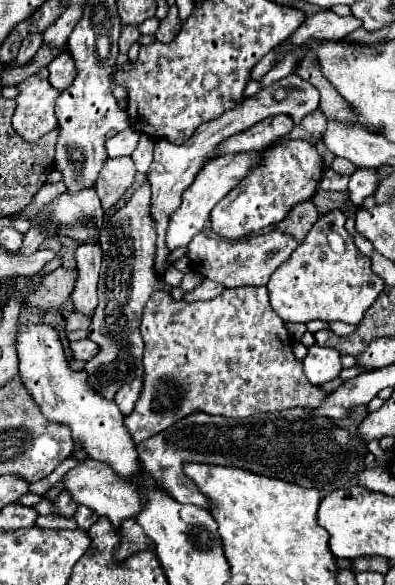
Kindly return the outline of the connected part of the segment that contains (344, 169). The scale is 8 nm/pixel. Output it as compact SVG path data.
M336 157L331 165L332 170L336 170L338 174L344 174L344 176L350 176L350 174L354 174L356 170L358 170L358 166L354 166L352 162L348 160Z

